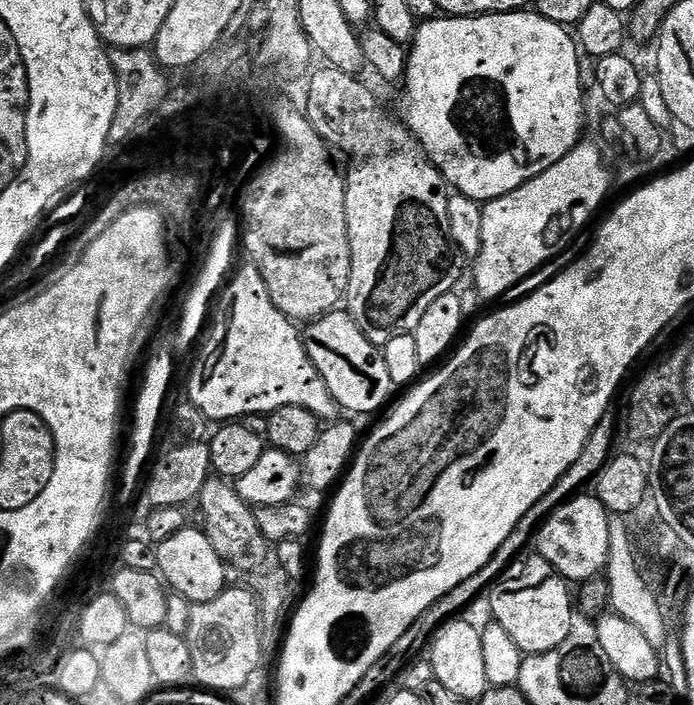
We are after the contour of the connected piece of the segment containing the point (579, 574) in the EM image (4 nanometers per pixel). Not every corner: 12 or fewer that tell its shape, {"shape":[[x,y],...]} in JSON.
{"shape":[[595,495],[559,505],[535,551],[569,582],[610,558],[610,513]]}

